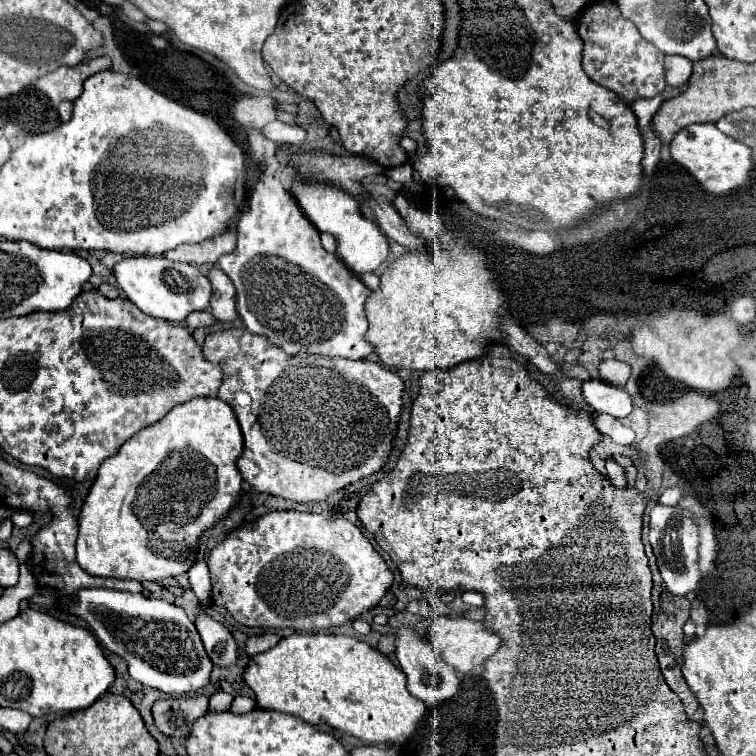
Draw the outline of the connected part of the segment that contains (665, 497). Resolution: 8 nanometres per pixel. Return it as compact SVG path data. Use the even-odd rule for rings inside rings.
M669 486L669 488L659 496L659 504L667 504L667 506L671 506L671 504L677 504L681 498L683 498L683 490L681 490L681 486Z

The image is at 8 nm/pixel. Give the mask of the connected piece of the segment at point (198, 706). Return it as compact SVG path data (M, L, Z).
M203 694L167 698L167 700L157 700L153 704L153 718L157 728L165 736L179 738L181 732L189 732L193 728L193 722L201 718L207 712L207 708L209 708L209 698Z

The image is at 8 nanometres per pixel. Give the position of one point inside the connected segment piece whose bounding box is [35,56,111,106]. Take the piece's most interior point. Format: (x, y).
(66, 83)

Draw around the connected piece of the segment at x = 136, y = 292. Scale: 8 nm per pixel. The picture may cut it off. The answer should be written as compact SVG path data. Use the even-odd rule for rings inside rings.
M125 256L115 268L115 278L123 294L147 316L183 322L195 310L207 310L211 298L211 282L195 264L171 262L163 256Z

